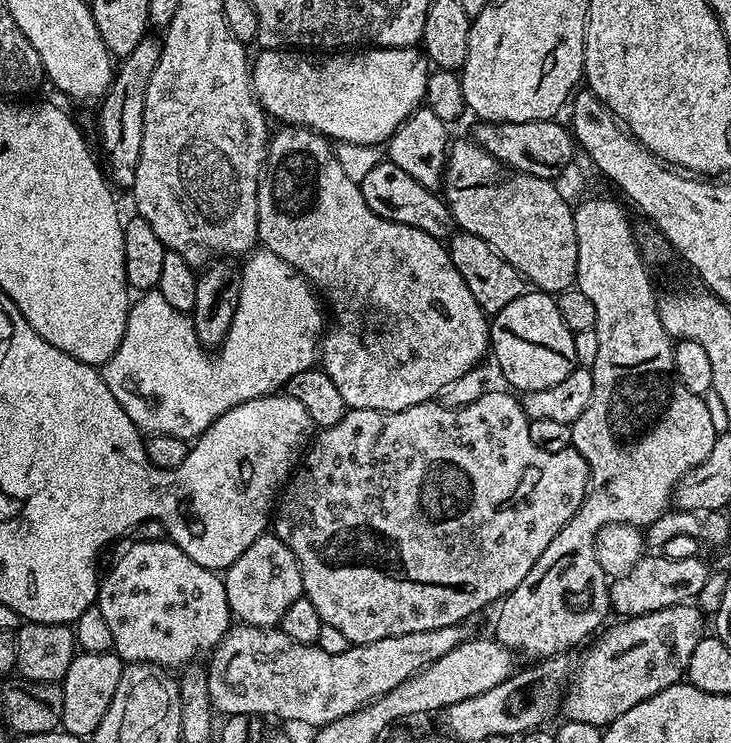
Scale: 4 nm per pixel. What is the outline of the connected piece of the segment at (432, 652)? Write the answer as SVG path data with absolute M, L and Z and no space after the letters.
M237 623L229 627L228 633L220 640L220 645L212 649L206 664L212 706L217 713L224 712L225 717L250 714L261 718L277 716L280 720L293 720L296 724L312 724L311 726L329 724L394 690L394 686L402 686L406 678L428 668L430 662L438 662L442 654L450 654L450 650L457 648L466 639L464 630L464 624L451 624L438 630L418 630L414 634L382 638L382 642L354 644L348 647L346 654L326 654L326 650L315 644L294 642L294 638L280 631L279 627L255 628L249 624Z

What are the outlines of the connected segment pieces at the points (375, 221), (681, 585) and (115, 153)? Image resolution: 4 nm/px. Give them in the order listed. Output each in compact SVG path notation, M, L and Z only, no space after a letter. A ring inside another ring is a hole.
M280 126L271 133L270 139L268 141L268 153L264 159L264 169L260 172L260 177L258 178L258 234L260 235L259 243L263 247L268 248L274 254L278 254L278 258L282 258L290 266L294 266L297 272L301 272L304 275L305 280L312 285L313 289L327 303L330 305L332 303L332 308L336 311L336 328L329 327L325 331L322 337L322 347L318 353L319 363L322 365L322 369L326 375L329 376L330 382L334 384L335 389L341 394L348 408L361 408L362 410L378 410L379 412L397 412L398 410L406 410L410 406L418 406L419 404L427 404L433 398L439 394L443 388L448 388L451 386L455 380L460 380L480 359L485 355L486 357L490 352L490 320L489 317L484 313L484 311L478 306L478 302L474 302L474 294L470 294L470 286L466 286L466 282L462 278L462 274L458 274L458 270L454 266L454 262L450 258L447 247L443 243L439 244L441 241L437 237L432 236L428 232L422 231L420 228L415 228L414 226L406 226L405 224L399 224L393 220L387 220L386 218L378 218L378 214L374 214L374 210L370 210L370 206L366 206L366 198L362 198L360 193L360 185L357 181L346 178L346 170L342 170L342 162L338 162L336 153L334 151L333 145L330 143L327 136L319 136L317 132L311 132L308 128L297 128L295 126Z
M648 554L638 562L629 576L617 576L608 589L608 602L617 617L641 616L654 610L666 610L675 604L687 604L699 597L702 586L706 586L710 568L699 555L694 558L666 558L662 554Z
M146 38L138 42L134 54L123 57L115 69L112 86L108 89L100 108L100 148L105 152L103 163L107 175L117 189L131 190L138 170L138 158L142 150L144 133L144 107L146 106L146 86L158 66L161 41ZM108 163L108 168L107 164ZM112 175L112 176L111 176ZM116 184L117 185L116 185Z

